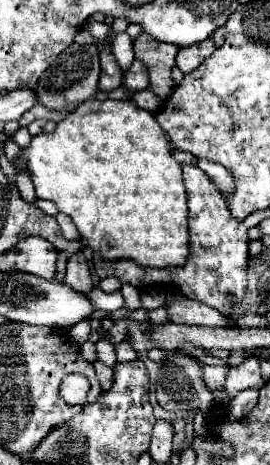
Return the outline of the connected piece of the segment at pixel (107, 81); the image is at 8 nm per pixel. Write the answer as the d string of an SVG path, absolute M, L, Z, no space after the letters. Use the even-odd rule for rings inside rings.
M105 45L101 49L101 79L99 79L99 91L103 93L111 93L117 87L121 87L121 79L123 79L123 71L117 65L117 61L113 59L109 45Z

